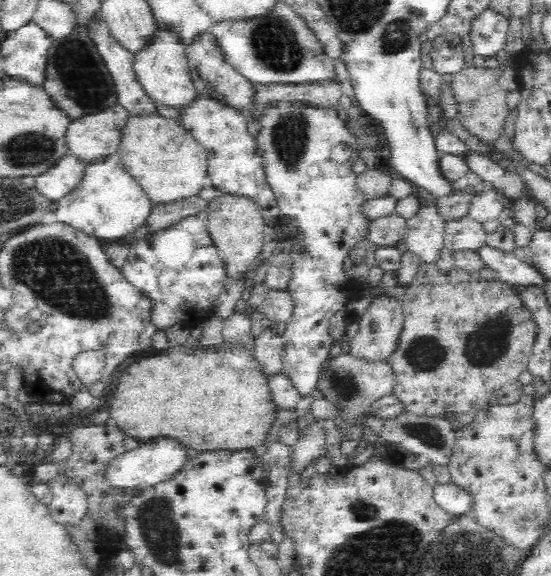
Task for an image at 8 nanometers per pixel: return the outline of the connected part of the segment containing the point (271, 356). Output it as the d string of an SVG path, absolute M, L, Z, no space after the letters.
M274 327L264 329L254 341L253 355L262 368L262 373L273 376L282 372L284 340L276 334Z

